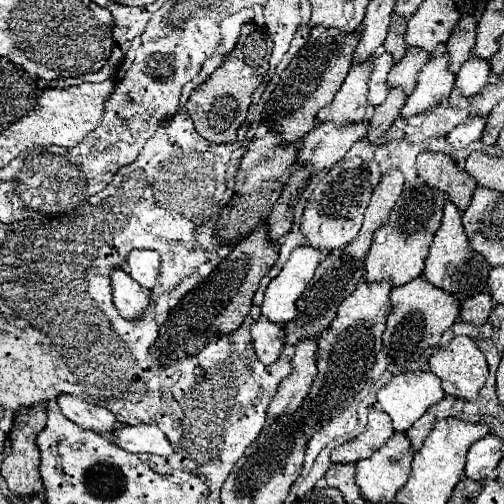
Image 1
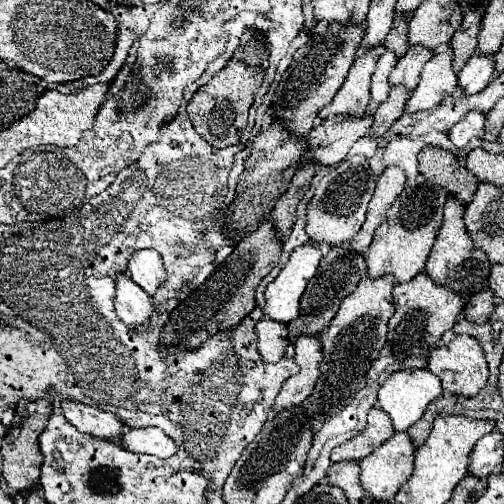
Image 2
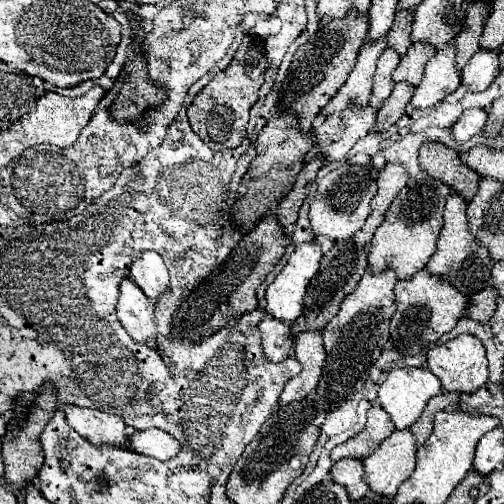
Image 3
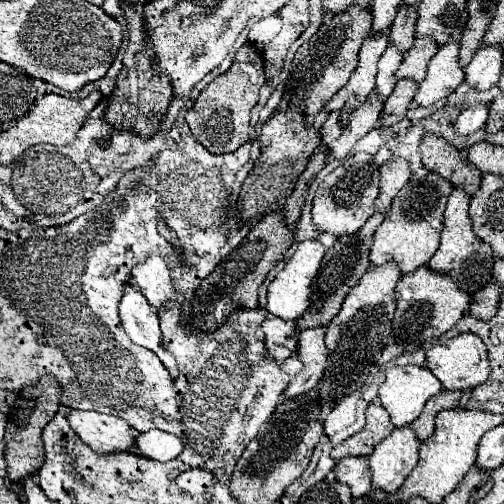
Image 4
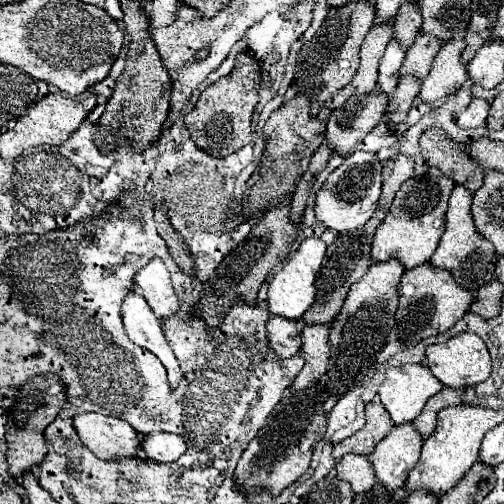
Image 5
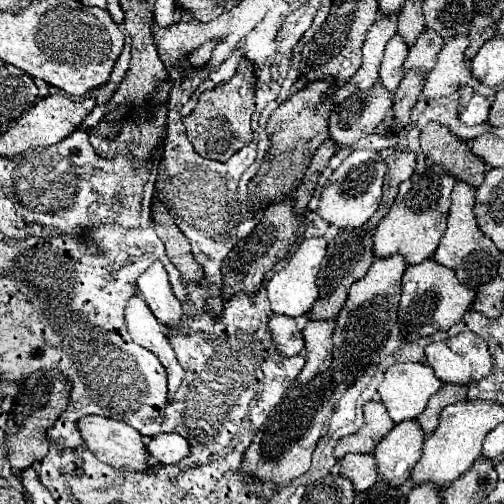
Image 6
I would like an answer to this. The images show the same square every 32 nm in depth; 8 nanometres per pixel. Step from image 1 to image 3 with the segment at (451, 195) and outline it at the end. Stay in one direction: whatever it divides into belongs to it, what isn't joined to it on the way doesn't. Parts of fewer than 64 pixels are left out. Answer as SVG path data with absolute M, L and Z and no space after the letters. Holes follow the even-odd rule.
M426 142L420 148L420 168L434 180L448 184L448 188L466 202L470 202L478 190L480 176L462 164L462 158L454 150L438 142Z

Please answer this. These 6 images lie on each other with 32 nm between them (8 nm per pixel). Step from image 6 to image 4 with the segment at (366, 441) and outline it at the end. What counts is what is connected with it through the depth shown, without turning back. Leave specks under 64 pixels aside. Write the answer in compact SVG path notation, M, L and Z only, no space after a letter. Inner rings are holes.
M370 404L366 410L366 426L358 434L338 444L332 450L332 458L342 460L344 456L370 456L376 444L380 444L392 430L394 424L388 412L378 404Z

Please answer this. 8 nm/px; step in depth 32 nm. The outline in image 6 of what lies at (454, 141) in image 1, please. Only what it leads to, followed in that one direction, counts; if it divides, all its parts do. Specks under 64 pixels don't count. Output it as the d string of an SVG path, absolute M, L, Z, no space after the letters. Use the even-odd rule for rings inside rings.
M474 94L472 100L468 102L466 110L460 112L460 122L466 126L476 126L476 124L484 124L488 118L488 110L490 110L492 100L484 98L480 94Z

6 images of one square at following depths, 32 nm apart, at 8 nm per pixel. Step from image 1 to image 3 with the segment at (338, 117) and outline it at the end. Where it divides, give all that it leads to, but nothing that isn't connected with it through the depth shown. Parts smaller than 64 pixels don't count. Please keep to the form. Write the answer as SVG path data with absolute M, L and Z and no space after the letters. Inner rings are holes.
M384 40L366 42L362 46L358 60L356 60L346 84L334 94L334 98L328 102L328 106L322 108L324 116L328 116L336 110L346 110L350 106L364 108L364 104L368 104L370 92L372 92L372 76L374 76L376 62L384 48L386 48Z

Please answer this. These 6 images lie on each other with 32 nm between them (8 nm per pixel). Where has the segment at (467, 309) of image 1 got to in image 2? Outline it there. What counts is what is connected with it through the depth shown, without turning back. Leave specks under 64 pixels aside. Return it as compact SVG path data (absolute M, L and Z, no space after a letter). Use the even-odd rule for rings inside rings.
M490 290L476 293L476 296L472 296L468 300L468 304L464 306L462 316L466 320L472 320L474 324L484 324L490 318L494 306L496 306L496 300L494 300L494 294Z

